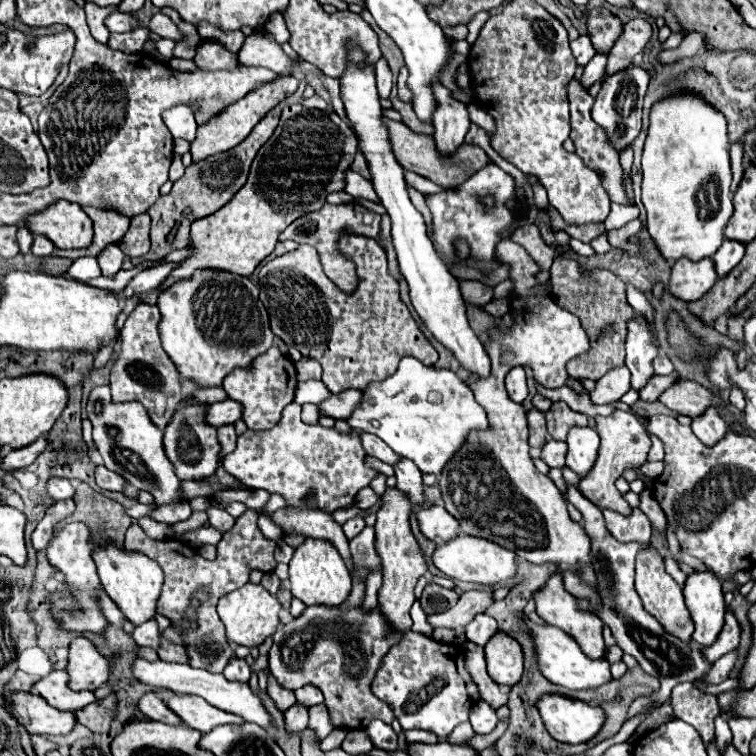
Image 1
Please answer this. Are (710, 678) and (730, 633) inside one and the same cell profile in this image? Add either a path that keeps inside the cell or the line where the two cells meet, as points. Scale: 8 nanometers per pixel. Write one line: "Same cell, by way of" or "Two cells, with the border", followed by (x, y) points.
Two cells, with the border (711, 664), (714, 664), (720, 657), (726, 655), (726, 653), (731, 653), (737, 650)

